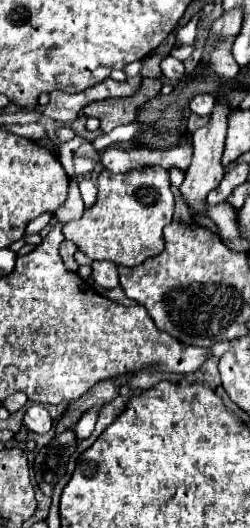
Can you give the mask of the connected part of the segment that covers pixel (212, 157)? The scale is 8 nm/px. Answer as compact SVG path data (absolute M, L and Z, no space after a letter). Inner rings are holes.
M226 104L216 106L210 122L192 134L192 164L186 172L184 184L180 186L180 192L184 194L188 208L204 210L206 194L212 188L216 188L223 178L225 168L222 166L222 150L224 150L224 138L226 138L226 116L228 116L228 106Z

